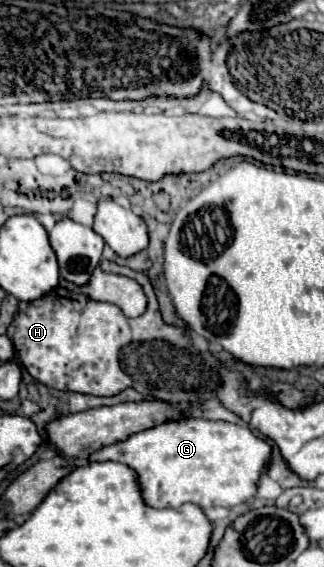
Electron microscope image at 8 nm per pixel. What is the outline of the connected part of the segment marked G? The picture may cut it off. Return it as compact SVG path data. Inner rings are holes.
M184 418L168 420L136 432L128 440L96 450L90 460L114 460L136 472L144 502L152 508L178 508L192 502L200 508L234 508L256 494L256 482L266 472L272 448L254 436L248 426Z

